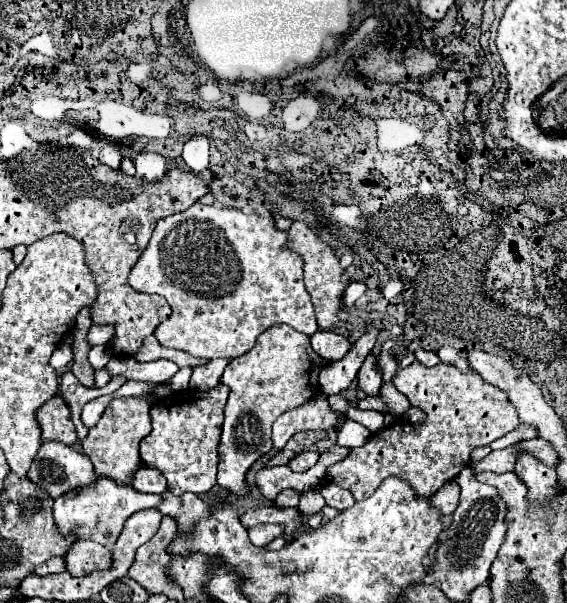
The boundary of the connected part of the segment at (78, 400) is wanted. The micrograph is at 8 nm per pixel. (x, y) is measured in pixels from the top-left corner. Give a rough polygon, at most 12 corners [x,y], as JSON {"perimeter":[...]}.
{"perimeter":[[70,371],[60,377],[60,395],[70,407],[84,407],[92,391]]}

